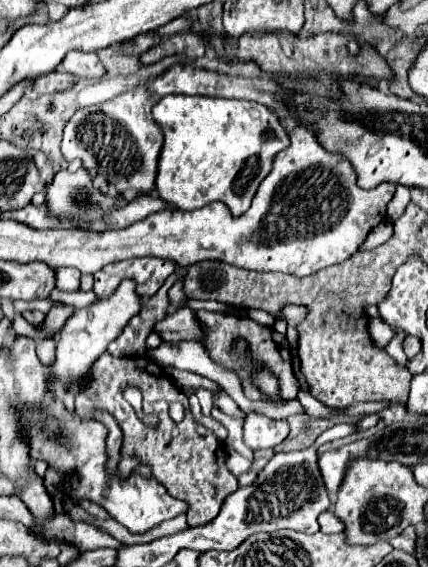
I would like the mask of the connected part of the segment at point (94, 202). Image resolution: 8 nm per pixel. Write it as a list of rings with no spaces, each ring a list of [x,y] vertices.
[[[80,167],[74,173],[70,173],[68,169],[62,169],[54,175],[52,183],[46,185],[46,207],[50,207],[50,215],[68,217],[68,219],[76,221],[78,225],[86,225],[86,223],[94,223],[98,219],[104,219],[108,215],[108,211],[124,207],[126,203],[130,203],[130,199],[122,193],[110,197],[110,195],[104,195],[100,189],[96,189],[92,185],[90,173],[84,167]]]

